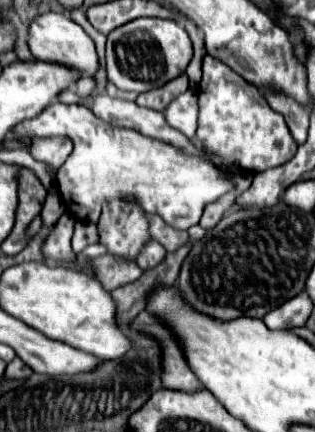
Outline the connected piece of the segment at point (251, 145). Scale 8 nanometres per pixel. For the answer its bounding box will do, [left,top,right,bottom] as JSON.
[197,56,297,172]

